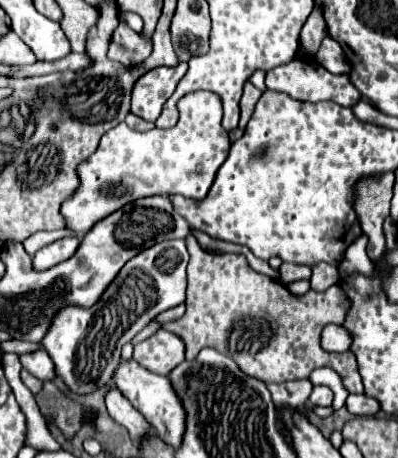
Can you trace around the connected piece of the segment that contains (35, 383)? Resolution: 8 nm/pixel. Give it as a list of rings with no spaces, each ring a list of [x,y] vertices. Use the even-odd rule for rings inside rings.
[[[21,371],[21,379],[23,379],[23,383],[29,387],[29,391],[33,393],[33,395],[37,395],[39,391],[41,391],[41,387],[43,387],[43,383],[37,379],[37,377],[33,377],[29,371]]]

